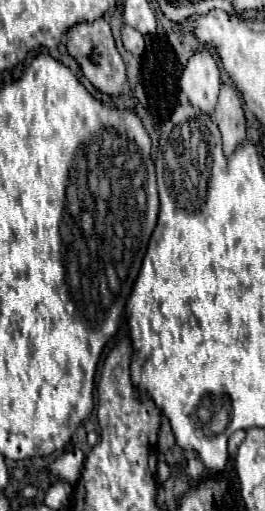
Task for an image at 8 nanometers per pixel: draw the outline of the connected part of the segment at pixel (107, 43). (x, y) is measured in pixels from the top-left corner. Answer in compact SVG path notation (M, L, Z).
M99 18L91 24L83 22L83 24L77 24L69 30L69 38L67 38L67 50L69 54L73 54L73 58L79 62L83 74L91 80L91 84L113 96L113 94L121 94L123 92L123 82L127 80L127 74L125 74L125 64L123 64L123 58L121 54L117 52L115 48L115 40L113 40L113 34L111 34L111 26L105 18Z

